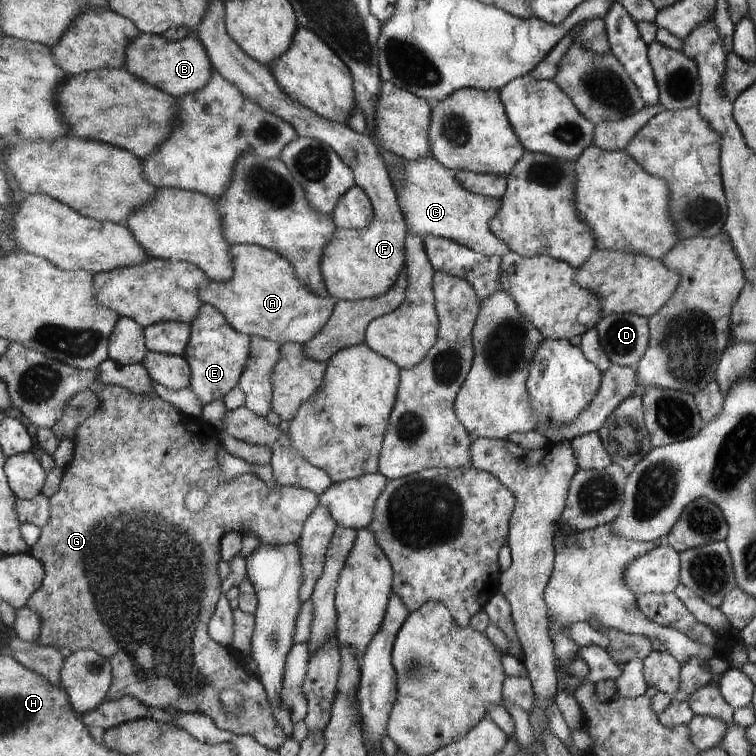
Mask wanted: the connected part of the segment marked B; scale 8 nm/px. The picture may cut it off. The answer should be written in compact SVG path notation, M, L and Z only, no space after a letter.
M140 34L128 46L124 68L140 79L176 97L186 97L202 91L213 76L212 61L198 36L188 35L180 41L166 41L160 35Z

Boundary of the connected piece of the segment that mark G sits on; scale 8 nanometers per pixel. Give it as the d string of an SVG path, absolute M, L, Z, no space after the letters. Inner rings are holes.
M108 385L99 393L99 400L103 402L103 411L98 410L87 422L84 422L74 434L76 455L72 465L65 470L65 476L60 491L51 498L53 518L44 528L40 543L33 548L32 554L38 556L47 569L47 578L39 592L34 594L29 605L36 610L43 619L41 644L55 648L68 648L73 653L81 649L93 649L102 654L110 662L113 682L106 700L118 701L124 696L138 700L148 709L161 709L172 717L181 713L204 713L210 717L224 731L234 735L249 735L262 747L278 751L288 740L287 734L276 720L273 713L272 700L258 676L249 673L247 668L248 656L234 650L231 646L217 644L210 639L207 632L208 624L215 613L216 600L220 597L220 578L217 574L217 563L220 557L220 536L226 532L235 531L241 535L253 533L261 543L271 546L285 546L299 541L303 532L303 525L308 516L319 507L318 496L310 490L301 487L273 487L255 475L245 473L237 478L220 481L218 450L220 431L213 428L202 417L184 416L167 401L161 400L152 390L146 395L136 395L127 389ZM200 488L208 492L208 504L199 512L192 513L184 506L184 496L192 489ZM223 691L237 691L242 698L242 705L235 711L229 711L222 704L220 696Z

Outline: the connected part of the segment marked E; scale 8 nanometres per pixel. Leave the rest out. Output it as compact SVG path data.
M205 303L195 323L190 326L191 340L183 355L191 368L190 388L203 405L208 405L222 400L239 385L252 356L252 340L250 336L232 328L218 309Z

